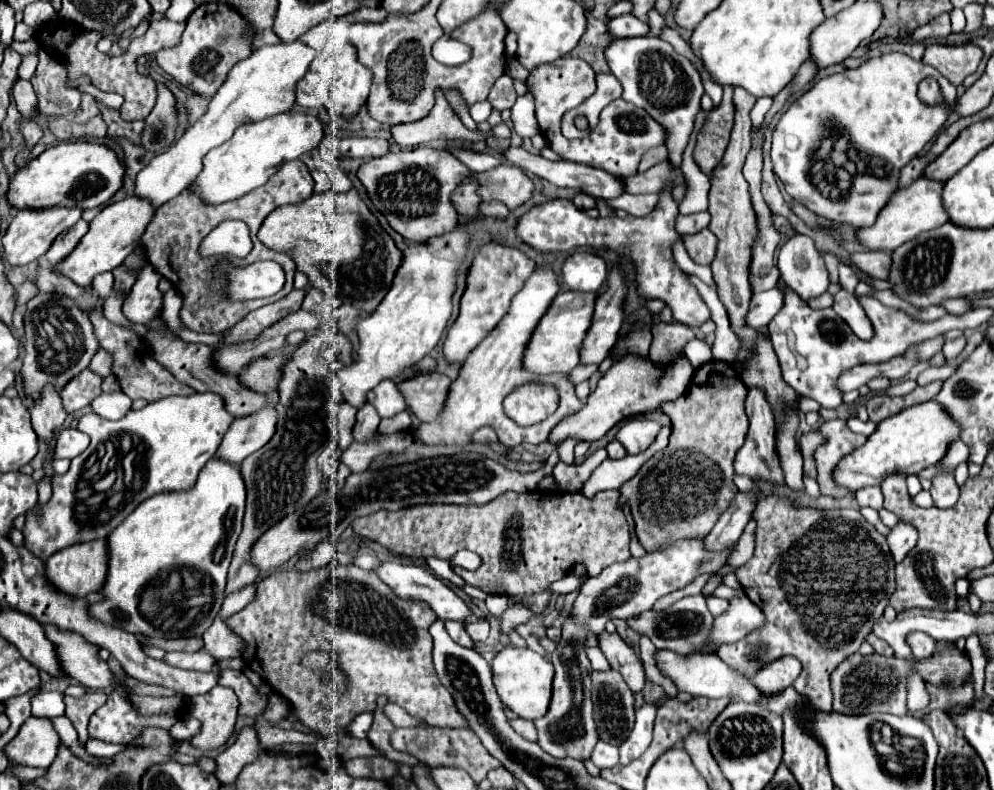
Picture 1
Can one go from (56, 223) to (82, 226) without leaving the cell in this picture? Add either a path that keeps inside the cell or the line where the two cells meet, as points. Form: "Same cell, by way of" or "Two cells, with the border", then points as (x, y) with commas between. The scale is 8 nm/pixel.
Two cells, with the border (43, 259), (48, 249), (51, 248), (52, 243), (56, 240), (56, 237), (59, 237), (60, 233), (71, 229), (81, 218)

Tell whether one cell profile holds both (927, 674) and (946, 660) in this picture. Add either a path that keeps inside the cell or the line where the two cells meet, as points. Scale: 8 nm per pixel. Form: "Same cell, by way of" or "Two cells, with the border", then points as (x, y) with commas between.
Same cell, by way of (926, 673)

